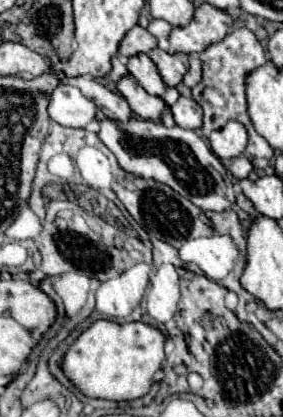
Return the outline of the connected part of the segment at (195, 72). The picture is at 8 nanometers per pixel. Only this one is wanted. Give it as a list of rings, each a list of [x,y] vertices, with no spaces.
[[[191,59],[191,67],[189,67],[189,71],[185,73],[183,83],[185,83],[187,87],[193,87],[193,85],[197,85],[199,81],[201,81],[201,61],[199,61],[199,59]]]

